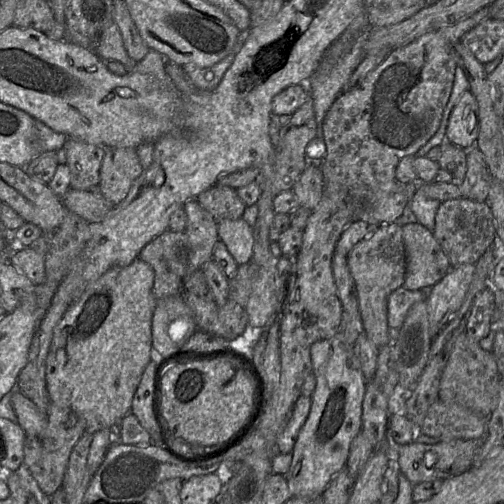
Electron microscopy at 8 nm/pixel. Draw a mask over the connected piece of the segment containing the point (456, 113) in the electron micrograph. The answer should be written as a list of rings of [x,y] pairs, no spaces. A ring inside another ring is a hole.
[[[470,90],[465,91],[449,117],[446,140],[468,151],[478,138],[478,104]]]

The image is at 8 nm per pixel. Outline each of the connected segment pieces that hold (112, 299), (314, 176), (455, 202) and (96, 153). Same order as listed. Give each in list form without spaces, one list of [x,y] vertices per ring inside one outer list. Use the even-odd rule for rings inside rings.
[[[138,258],[127,266],[116,266],[110,268],[97,280],[88,284],[82,296],[70,306],[63,318],[54,328],[49,353],[46,358],[45,371],[46,388],[49,400],[50,403],[55,403],[61,407],[69,407],[79,416],[82,416],[87,423],[87,432],[115,428],[119,425],[121,420],[131,412],[132,401],[137,387],[141,381],[142,375],[147,365],[153,359],[152,319],[157,305],[157,299],[153,294],[154,277],[155,274],[152,267],[148,263]]]
[[[314,164],[307,165],[293,184],[291,191],[301,207],[313,211],[320,203],[324,192],[324,178],[320,167]]]
[[[457,198],[441,202],[435,216],[433,234],[452,267],[477,264],[496,239],[495,220],[487,202]]]
[[[69,138],[64,145],[66,165],[71,173],[71,188],[87,190],[98,186],[106,148]]]

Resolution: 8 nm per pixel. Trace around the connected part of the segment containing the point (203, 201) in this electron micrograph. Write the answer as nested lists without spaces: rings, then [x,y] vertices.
[[[215,185],[199,194],[196,200],[213,218],[219,222],[223,219],[242,218],[246,205],[237,194],[237,190],[228,186]]]

